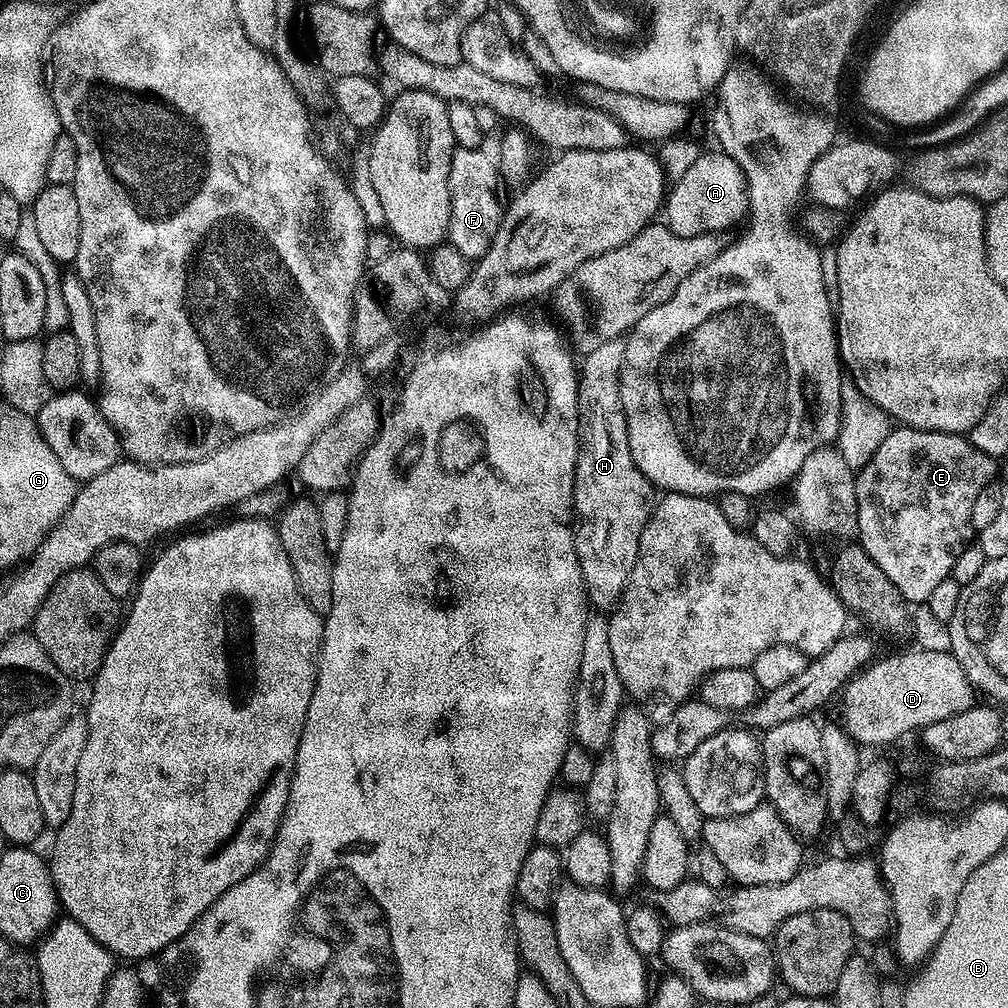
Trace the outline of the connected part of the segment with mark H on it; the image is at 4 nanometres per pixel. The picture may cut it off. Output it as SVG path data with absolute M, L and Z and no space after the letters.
M601 346L583 358L578 372L580 449L572 495L576 553L589 605L596 610L612 610L628 585L630 570L634 570L638 558L642 530L652 517L654 486L642 474L630 450L620 393L626 350L623 346Z

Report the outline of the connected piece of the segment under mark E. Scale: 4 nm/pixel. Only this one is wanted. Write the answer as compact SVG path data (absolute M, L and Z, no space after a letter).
M898 426L889 431L874 457L855 475L857 541L907 603L927 603L938 583L951 577L954 562L974 536L970 518L974 501L982 487L995 481L996 464L995 457L979 451L963 435Z

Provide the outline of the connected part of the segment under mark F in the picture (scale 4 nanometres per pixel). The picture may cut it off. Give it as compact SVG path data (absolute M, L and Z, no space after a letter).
M456 148L450 162L450 222L447 239L471 262L490 250L490 242L494 242L494 234L498 234L500 220L504 216L505 205L500 204L500 196L496 191L502 187L502 179L497 171L497 161L487 156L487 151L479 148Z

